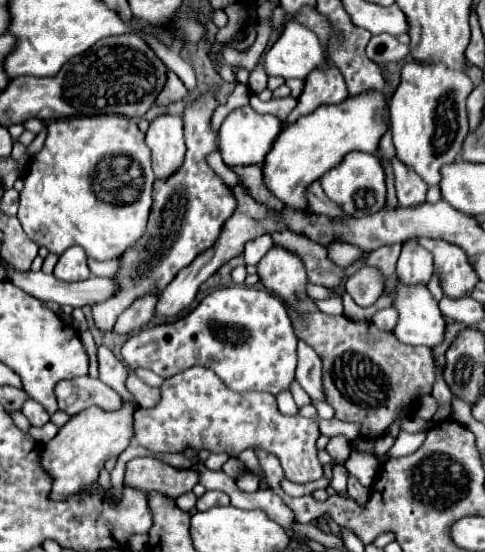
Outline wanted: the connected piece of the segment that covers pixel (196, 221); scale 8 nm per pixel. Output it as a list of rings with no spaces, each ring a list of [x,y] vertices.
[[[208,94],[204,98],[198,98],[198,102],[190,108],[186,108],[184,138],[188,150],[184,164],[180,172],[176,172],[176,176],[172,176],[170,180],[154,182],[154,204],[148,220],[148,232],[144,234],[144,240],[138,240],[136,246],[120,256],[122,270],[116,280],[122,292],[116,294],[112,300],[106,300],[104,304],[92,306],[94,322],[100,330],[110,330],[120,312],[124,312],[124,308],[128,308],[128,304],[132,304],[132,300],[136,300],[140,292],[148,292],[148,288],[160,288],[162,292],[174,280],[178,270],[188,266],[192,258],[196,258],[200,252],[216,242],[224,220],[234,212],[236,200],[230,188],[206,162],[206,154],[216,150],[216,134],[210,130],[210,116],[216,106],[218,102],[214,94]]]

